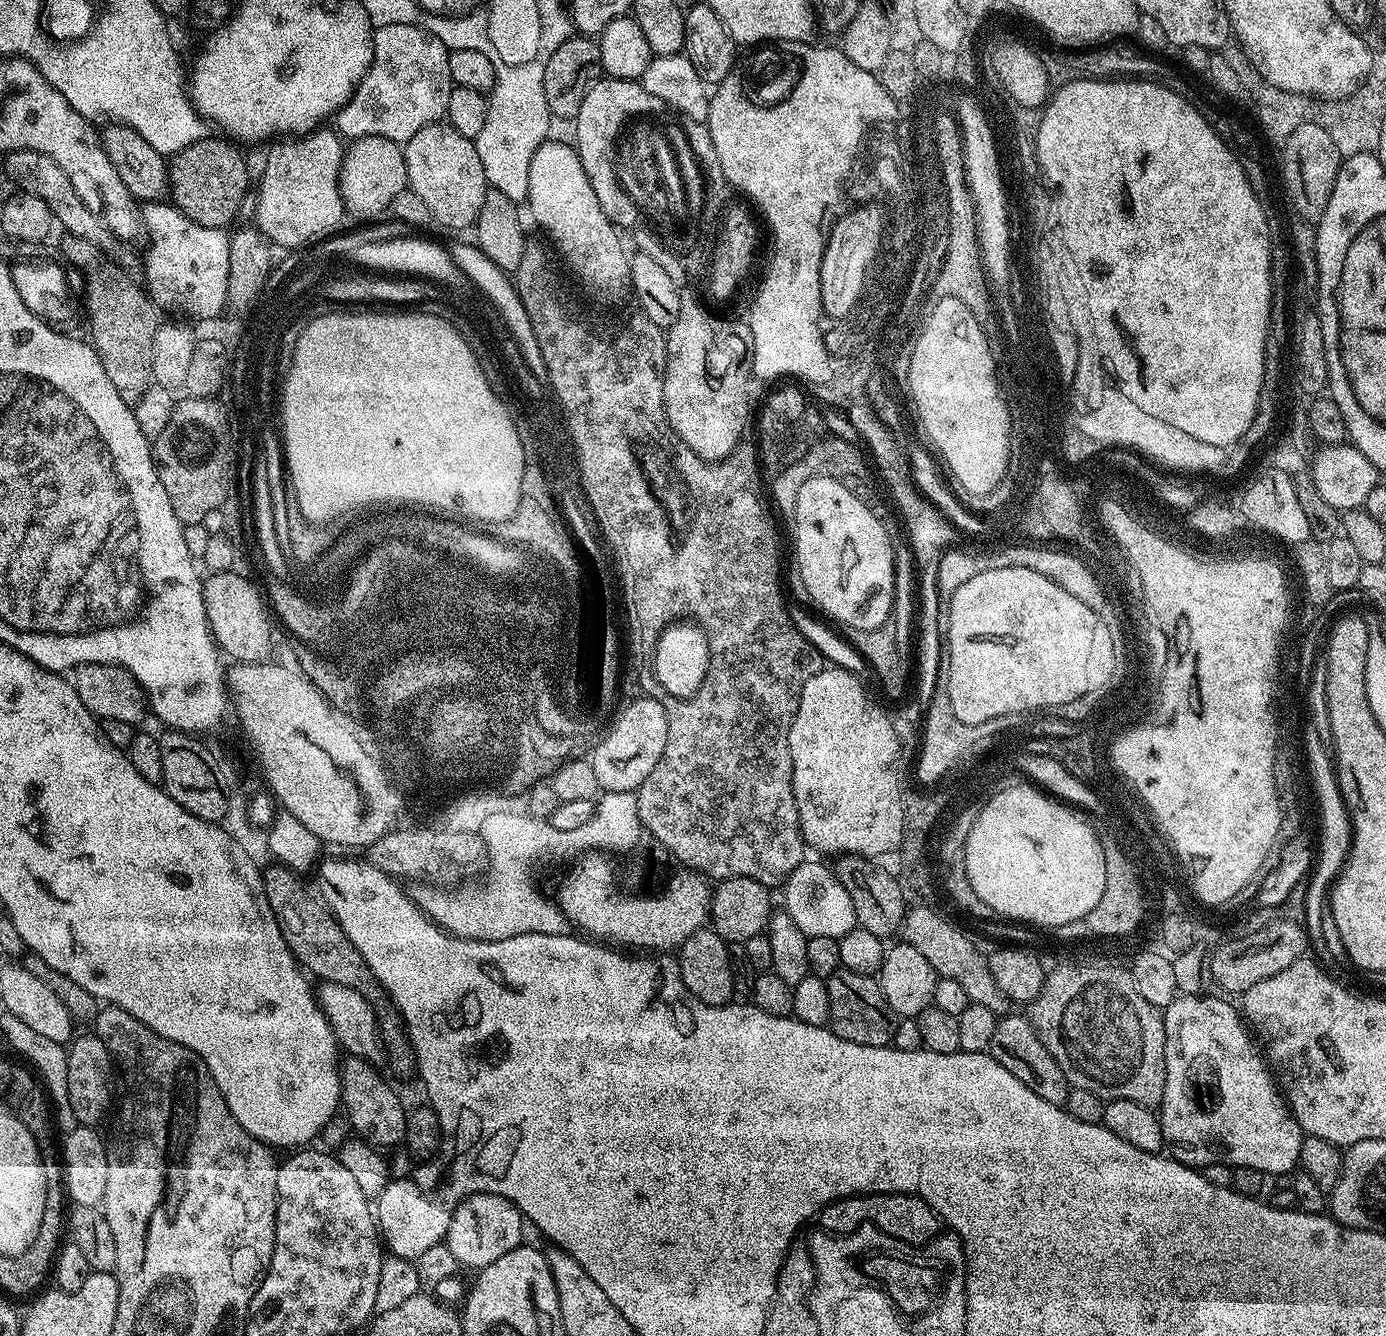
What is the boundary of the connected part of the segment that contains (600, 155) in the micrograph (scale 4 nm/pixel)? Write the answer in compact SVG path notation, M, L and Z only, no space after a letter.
M601 78L592 85L586 98L582 98L582 106L574 121L574 147L582 162L582 170L586 170L586 178L590 178L590 186L598 197L598 206L602 206L602 214L606 214L606 218L617 230L632 230L637 215L630 198L624 196L626 191L616 188L616 175L612 164L612 136L616 136L616 124L620 124L624 116L629 116L631 112L640 112L640 108L656 108L657 100L654 94L646 94L639 80Z

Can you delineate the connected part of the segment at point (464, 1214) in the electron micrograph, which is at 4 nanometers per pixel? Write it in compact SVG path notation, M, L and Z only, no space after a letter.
M479 1192L466 1197L454 1210L446 1243L461 1269L482 1270L498 1262L502 1254L521 1247L520 1235L523 1234L524 1228L526 1229L526 1221L512 1201L495 1196L493 1192Z

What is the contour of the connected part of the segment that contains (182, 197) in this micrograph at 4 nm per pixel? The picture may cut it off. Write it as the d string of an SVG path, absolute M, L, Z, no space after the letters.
M205 138L186 146L167 161L168 192L171 203L198 226L227 229L238 206L249 195L248 164L244 156L227 139Z

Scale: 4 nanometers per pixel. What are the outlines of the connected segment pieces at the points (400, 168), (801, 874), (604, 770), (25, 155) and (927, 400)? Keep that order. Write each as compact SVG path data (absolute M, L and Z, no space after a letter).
M366 135L347 145L340 164L339 194L349 219L352 217L363 222L377 219L378 214L393 205L398 194L407 189L407 185L408 171L401 145L377 135Z
M812 858L805 859L803 864L799 864L788 875L782 891L784 891L783 911L788 912L790 918L794 918L798 930L802 930L804 936L839 940L849 930L857 927L854 902L850 902L846 886L842 886L842 882L829 865L827 868Z
M641 695L639 699L619 709L622 719L616 732L612 733L608 744L604 744L600 752L590 756L594 774L604 792L635 792L650 774L650 770L658 766L662 750L666 750L669 709L664 708L665 701L645 695Z
M14 151L5 155L4 172L15 185L14 188L42 199L50 207L53 219L64 228L69 235L85 238L92 245L98 246L100 251L120 270L130 276L131 281L141 285L144 281L143 257L137 252L131 241L118 238L109 228L105 227L103 219L91 212L74 188L70 176L62 166L52 158L37 151Z
M957 298L943 299L914 342L906 375L923 435L928 440L932 439L931 447L940 451L939 459L943 467L952 471L953 478L960 483L959 487L971 492L988 492L988 488L1000 480L1000 472L1004 472L1004 448L1008 448L1008 436L1004 436L1004 432L1008 432L1008 420L1004 420L1004 408L1000 408L996 384L992 384L992 364L988 364L988 350L986 338L974 314Z

